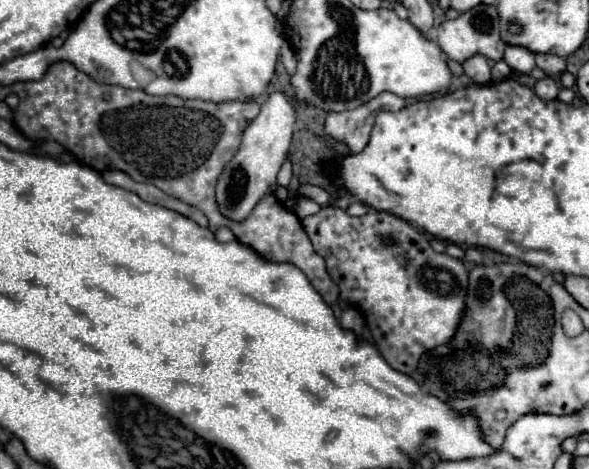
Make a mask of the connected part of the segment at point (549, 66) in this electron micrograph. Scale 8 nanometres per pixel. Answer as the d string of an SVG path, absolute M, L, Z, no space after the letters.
M536 55L536 65L546 73L546 75L558 75L566 71L566 61L556 55Z

